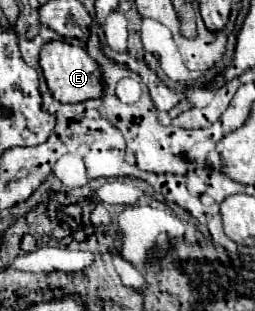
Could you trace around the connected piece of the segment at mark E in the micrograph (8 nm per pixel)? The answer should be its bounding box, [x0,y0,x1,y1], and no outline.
[41,41,105,103]

